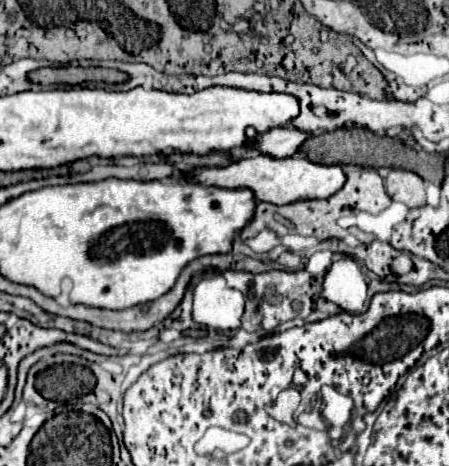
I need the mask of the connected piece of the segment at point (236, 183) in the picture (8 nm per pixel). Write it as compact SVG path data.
M258 155L252 159L240 159L224 169L194 169L190 179L204 185L216 185L226 189L250 189L258 201L268 201L274 205L286 205L304 199L328 199L342 189L346 175L340 165L320 165L312 163L306 155L276 159L270 155Z

